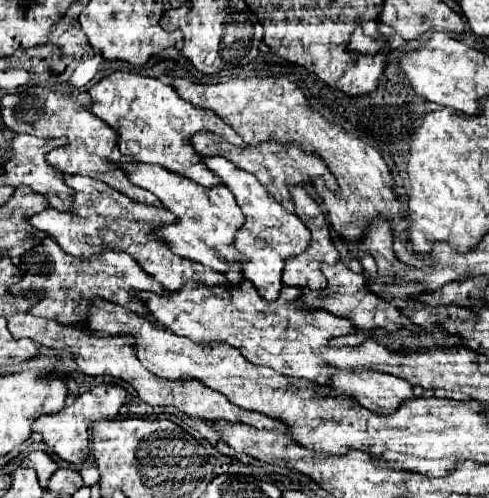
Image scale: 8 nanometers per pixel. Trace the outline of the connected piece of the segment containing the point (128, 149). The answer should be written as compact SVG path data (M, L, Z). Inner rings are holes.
M114 71L94 83L86 93L90 95L90 103L86 105L86 109L90 109L90 113L118 131L118 149L122 155L138 163L152 163L162 165L170 171L178 171L180 175L188 175L188 179L194 179L204 187L214 187L222 181L212 171L206 171L206 167L202 167L202 157L194 151L190 135L206 129L222 135L228 143L244 145L242 137L234 129L230 129L218 115L214 115L214 111L198 109L192 103L184 101L182 97L178 97L172 85L166 85L158 77Z

